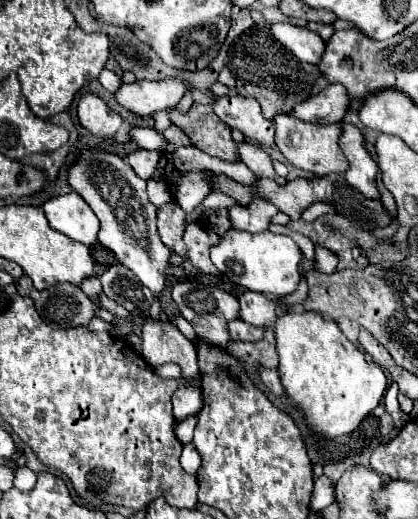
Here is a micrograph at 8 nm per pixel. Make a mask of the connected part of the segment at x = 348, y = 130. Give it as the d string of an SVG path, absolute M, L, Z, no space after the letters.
M340 122L340 128L342 128L342 135L339 145L350 165L344 174L346 182L358 192L362 192L362 196L366 198L380 198L380 192L376 188L378 166L364 146L362 130L346 122Z

